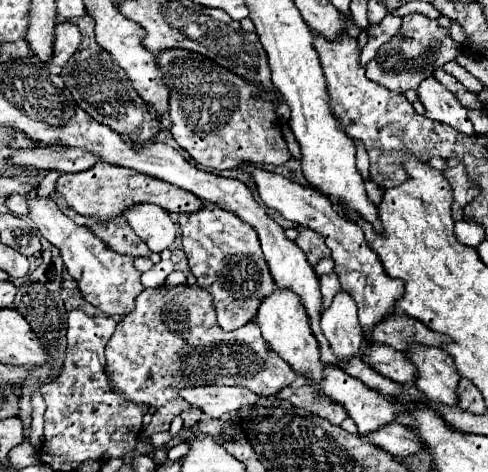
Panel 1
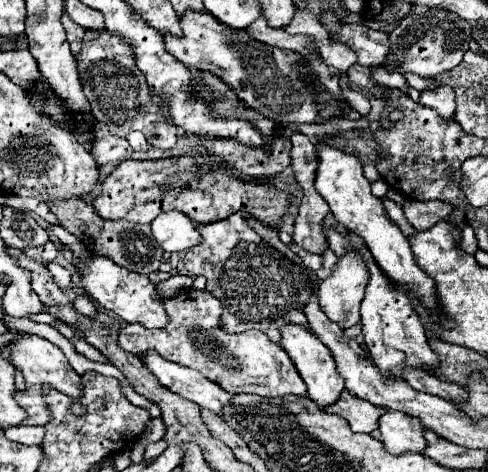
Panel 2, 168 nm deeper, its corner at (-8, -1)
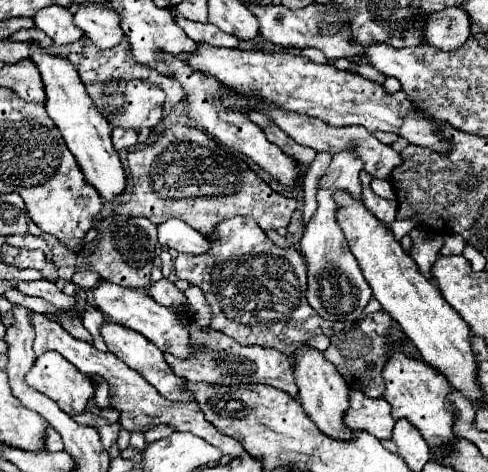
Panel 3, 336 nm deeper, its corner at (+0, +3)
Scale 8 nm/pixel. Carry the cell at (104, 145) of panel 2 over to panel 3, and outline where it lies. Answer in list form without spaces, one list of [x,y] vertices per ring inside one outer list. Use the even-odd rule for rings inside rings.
[[[112,128],[112,142],[116,150],[132,148],[138,144],[138,132],[136,130],[124,130],[124,128]]]

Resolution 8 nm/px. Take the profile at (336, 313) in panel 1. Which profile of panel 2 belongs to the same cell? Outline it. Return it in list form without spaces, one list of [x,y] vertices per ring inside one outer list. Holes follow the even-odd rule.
[[[354,252],[342,256],[332,276],[326,278],[318,290],[320,306],[326,312],[326,316],[342,324],[358,324],[360,302],[364,298],[368,278],[370,276],[366,264],[360,256],[356,256]]]

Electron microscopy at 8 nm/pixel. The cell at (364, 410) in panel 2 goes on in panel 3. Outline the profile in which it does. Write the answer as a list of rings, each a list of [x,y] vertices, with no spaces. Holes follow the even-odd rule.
[[[352,390],[350,410],[346,412],[346,424],[352,430],[370,432],[380,440],[392,438],[396,420],[390,416],[390,404],[384,398],[366,398],[362,392]]]

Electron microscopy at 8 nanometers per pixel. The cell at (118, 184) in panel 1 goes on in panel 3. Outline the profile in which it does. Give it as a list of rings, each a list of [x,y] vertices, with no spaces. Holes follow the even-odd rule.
[[[166,126],[152,142],[130,152],[128,164],[134,178],[134,200],[118,206],[116,214],[144,216],[156,226],[168,218],[180,218],[208,240],[216,240],[216,226],[220,220],[252,216],[258,226],[268,232],[288,226],[296,210],[296,200],[274,192],[230,148],[224,148],[194,126]]]

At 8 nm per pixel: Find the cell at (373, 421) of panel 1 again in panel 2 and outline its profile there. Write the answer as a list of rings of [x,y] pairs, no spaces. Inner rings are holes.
[[[384,410],[378,420],[378,430],[382,434],[384,448],[392,454],[422,452],[426,446],[426,440],[422,436],[424,426],[420,424],[420,420],[404,412]]]

